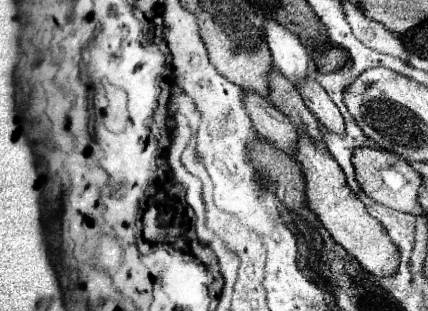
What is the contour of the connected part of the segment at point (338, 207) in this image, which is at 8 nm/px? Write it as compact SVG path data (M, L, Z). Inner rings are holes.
M302 134L300 142L298 142L296 160L300 162L302 172L304 172L308 206L314 210L314 214L318 216L322 226L330 232L330 236L360 262L364 272L378 276L378 278L394 276L394 272L400 264L398 248L390 240L390 236L384 230L384 226L380 224L380 220L376 220L366 210L366 206L354 196L354 192L346 184L346 176L344 176L342 168L336 164L336 160L332 160L332 156L320 144L314 144L306 134Z

